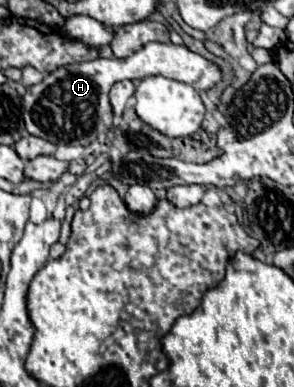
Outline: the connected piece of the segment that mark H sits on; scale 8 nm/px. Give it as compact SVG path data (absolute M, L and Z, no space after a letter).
M148 42L128 58L96 58L90 62L68 64L50 72L40 84L26 90L26 110L24 122L32 136L44 138L52 144L90 144L100 132L108 132L112 126L112 108L108 102L110 88L120 80L142 80L146 76L162 74L172 80L186 82L198 92L206 92L216 86L222 78L220 66L212 60L192 52L186 46L176 46L172 42Z

